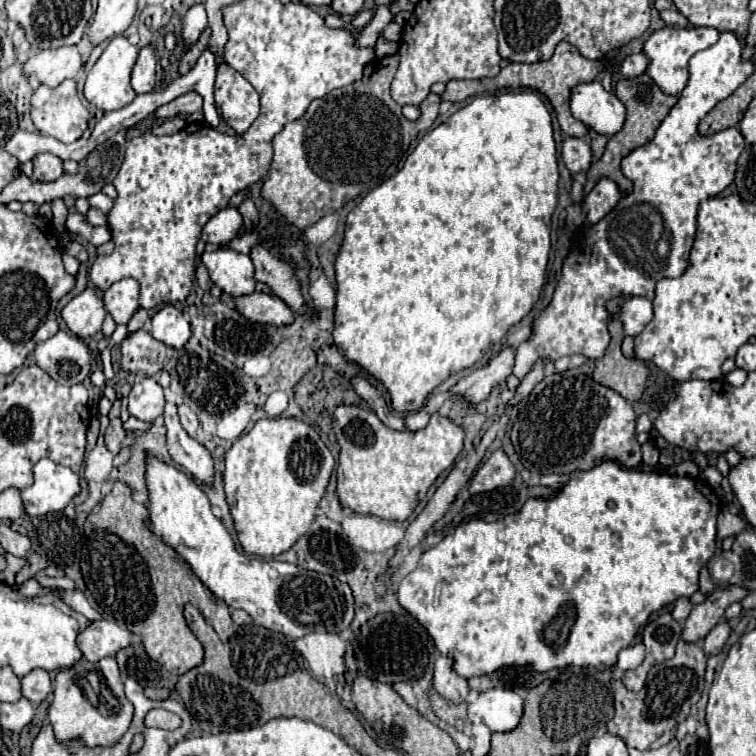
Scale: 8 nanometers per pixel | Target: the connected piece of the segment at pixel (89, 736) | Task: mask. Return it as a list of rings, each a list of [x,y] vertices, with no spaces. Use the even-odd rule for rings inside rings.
[[[115,657],[101,659],[99,663],[79,659],[73,667],[59,671],[47,719],[59,743],[81,741],[85,747],[115,745],[127,733],[133,719],[133,705],[123,693],[123,681]],[[89,675],[99,675],[97,689],[89,683]]]

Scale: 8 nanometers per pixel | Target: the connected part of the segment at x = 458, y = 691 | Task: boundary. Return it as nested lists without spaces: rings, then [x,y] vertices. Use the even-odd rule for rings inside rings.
[[[439,657],[435,661],[433,687],[441,697],[445,697],[453,703],[461,703],[469,695],[469,683],[467,683],[465,677],[461,677],[453,669],[453,659],[451,657]]]

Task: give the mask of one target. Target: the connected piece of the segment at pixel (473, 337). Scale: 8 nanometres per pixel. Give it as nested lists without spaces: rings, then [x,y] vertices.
[[[535,91],[495,93],[475,97],[469,105],[453,113],[445,123],[425,133],[415,151],[407,157],[403,169],[367,193],[367,197],[347,215],[347,229],[341,251],[335,261],[337,273],[337,305],[335,305],[335,343],[351,363],[369,371],[375,379],[383,381],[391,395],[391,405],[399,413],[419,409],[427,395],[443,383],[451,373],[463,371],[477,363],[495,343],[499,343],[509,327],[519,323],[537,303],[545,283],[551,249],[550,225],[557,207],[557,151],[553,139],[551,113]]]

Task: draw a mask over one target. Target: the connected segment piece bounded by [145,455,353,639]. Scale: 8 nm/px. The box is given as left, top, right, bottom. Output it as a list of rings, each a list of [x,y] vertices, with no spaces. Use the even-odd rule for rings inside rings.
[[[147,457],[147,489],[149,489],[149,523],[151,531],[161,535],[165,543],[169,543],[193,569],[193,573],[203,581],[207,589],[213,591],[217,599],[223,599],[231,609],[243,609],[253,617],[257,625],[265,629],[289,635],[291,639],[299,639],[309,633],[339,633],[347,629],[353,621],[353,597],[345,595],[341,583],[329,575],[321,575],[315,571],[305,571],[297,565],[275,561],[275,559],[261,559],[249,557],[239,553],[233,545],[231,535],[227,533],[225,525],[213,517],[211,505],[203,489],[185,473],[175,469],[173,465],[165,465],[155,457]]]

